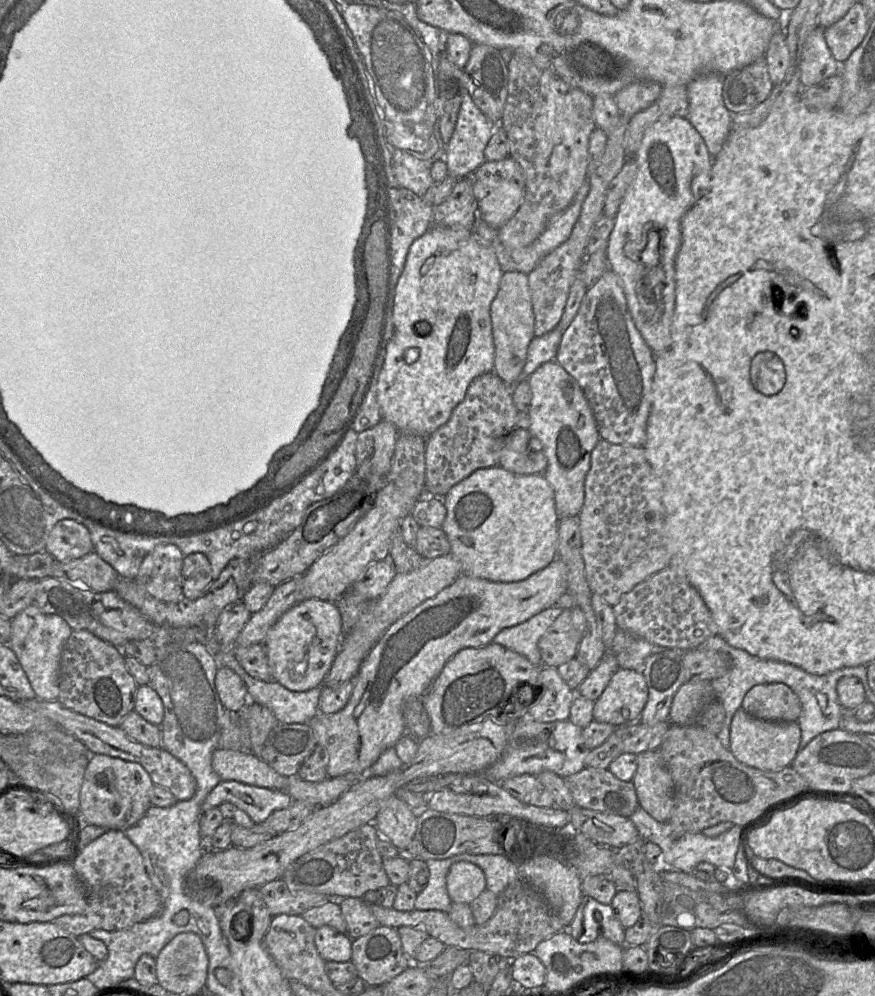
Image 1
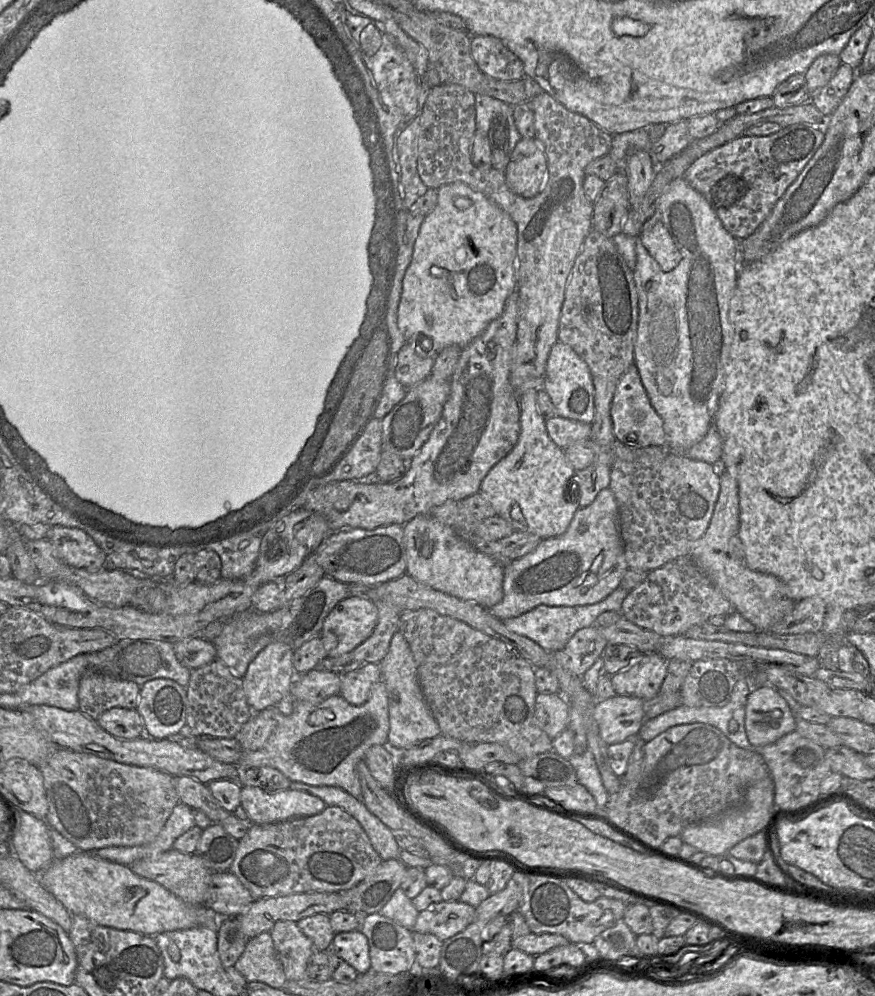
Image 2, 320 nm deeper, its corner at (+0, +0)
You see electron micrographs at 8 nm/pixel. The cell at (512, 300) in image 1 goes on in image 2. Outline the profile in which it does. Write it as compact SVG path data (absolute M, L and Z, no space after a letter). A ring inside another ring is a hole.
M528 388L524 390L523 392L519 392L519 404L520 404L520 435L519 439L516 443L516 445L513 447L513 449L504 457L502 458L484 477L484 479L481 482L480 491L482 494L485 495L487 500L490 502L492 507L495 510L496 516L499 516L509 522L511 526L513 527L514 531L519 532L528 532L535 534L539 536L542 540L543 539L549 539L553 537L557 537L562 535L570 525L575 513L578 509L580 509L577 499L578 499L578 489L575 490L575 494L571 494L571 490L569 490L569 486L571 483L573 484L574 489L574 483L572 482L573 476L575 475L576 471L571 466L571 464L568 462L566 455L564 453L564 449L556 445L551 438L549 437L549 434L546 429L546 419L542 416L540 413L538 407L537 407L537 388Z

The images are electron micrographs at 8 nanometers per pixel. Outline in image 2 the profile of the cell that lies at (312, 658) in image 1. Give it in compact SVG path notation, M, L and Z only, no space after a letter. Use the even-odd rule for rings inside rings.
M359 594L341 600L326 617L320 638L326 657L342 656L363 643L378 621L376 605Z

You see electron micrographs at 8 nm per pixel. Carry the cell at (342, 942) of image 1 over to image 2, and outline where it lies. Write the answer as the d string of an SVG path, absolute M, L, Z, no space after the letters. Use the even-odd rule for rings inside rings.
M358 929L335 933L331 950L351 965L358 974L371 968L367 937Z

